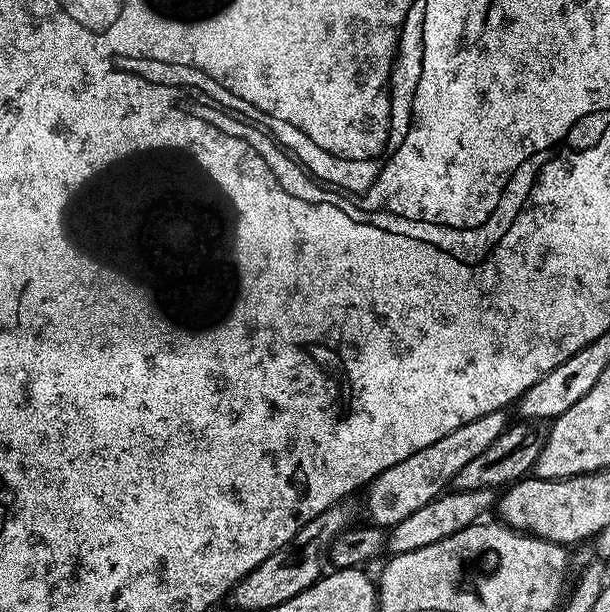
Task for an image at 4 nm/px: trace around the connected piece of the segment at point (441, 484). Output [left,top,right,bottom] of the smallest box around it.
[365,410,509,528]

